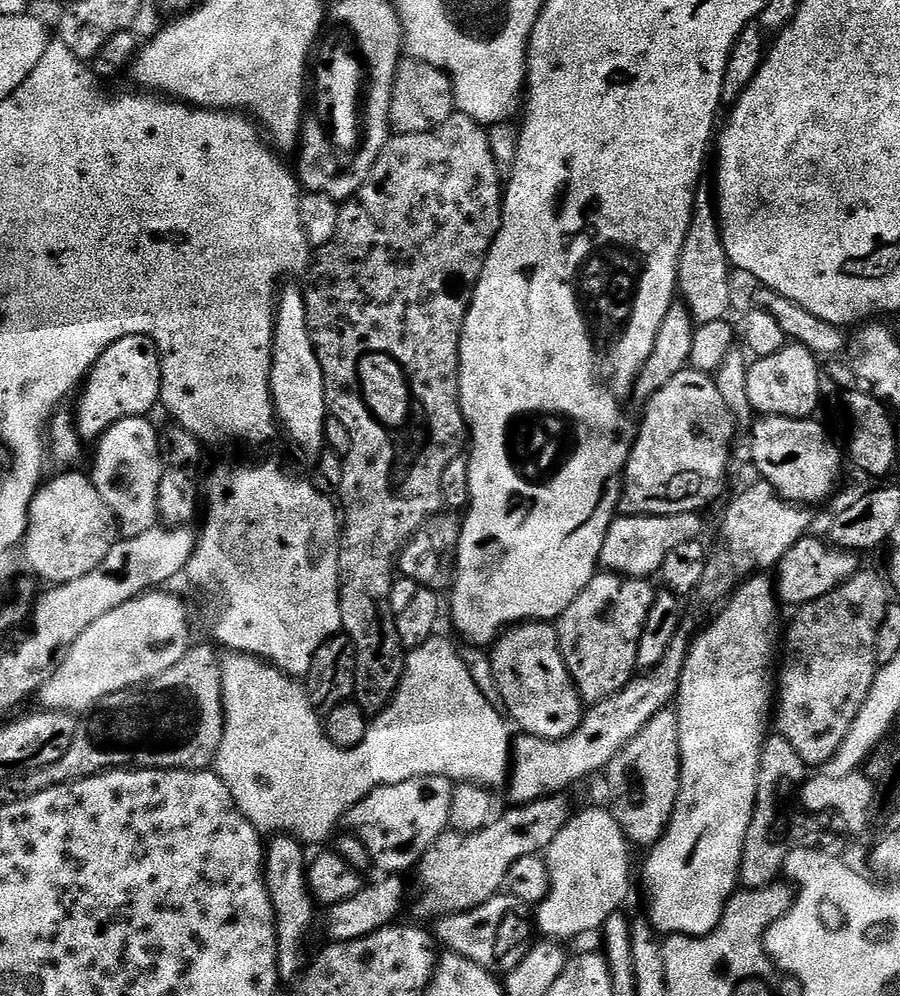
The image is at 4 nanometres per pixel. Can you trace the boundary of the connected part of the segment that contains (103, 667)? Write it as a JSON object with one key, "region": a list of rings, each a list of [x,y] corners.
{"region":[[[168,590],[143,592],[130,602],[110,610],[110,614],[102,614],[98,622],[86,626],[86,630],[78,634],[78,642],[70,646],[70,650],[64,655],[52,677],[40,688],[39,707],[53,712],[87,714],[114,694],[132,688],[136,684],[145,684],[150,678],[162,674],[162,670],[170,670],[170,666],[174,666],[178,658],[185,656],[190,647],[188,612],[178,597],[164,591]]]}

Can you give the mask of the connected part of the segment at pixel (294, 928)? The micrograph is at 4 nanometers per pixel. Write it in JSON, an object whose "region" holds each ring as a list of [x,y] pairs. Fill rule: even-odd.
{"region":[[[287,834],[277,835],[273,840],[276,841],[266,848],[266,879],[274,905],[280,974],[281,977],[288,978],[292,975],[295,977],[302,968],[300,951],[304,948],[304,935],[307,934],[308,923],[312,920],[313,901],[306,895],[306,860],[304,864],[304,856],[300,853],[301,845]]]}

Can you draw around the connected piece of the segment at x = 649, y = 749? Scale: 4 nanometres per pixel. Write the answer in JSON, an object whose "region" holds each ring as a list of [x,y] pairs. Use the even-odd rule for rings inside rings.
{"region":[[[675,707],[663,708],[632,741],[608,763],[606,777],[608,776],[608,800],[612,816],[618,822],[618,826],[624,831],[629,845],[636,844],[643,850],[651,849],[657,844],[664,831],[668,829],[670,818],[674,814],[674,806],[678,802],[678,790],[680,789],[680,743],[678,742],[678,718]]]}

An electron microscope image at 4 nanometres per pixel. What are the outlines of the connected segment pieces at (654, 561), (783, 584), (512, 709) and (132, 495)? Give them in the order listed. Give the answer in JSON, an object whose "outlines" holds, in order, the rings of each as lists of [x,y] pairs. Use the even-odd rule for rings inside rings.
{"outlines":[[[[687,512],[673,516],[620,516],[613,519],[602,542],[599,567],[605,572],[617,572],[620,576],[651,577],[659,573],[670,550],[705,535],[702,517],[700,512]]],[[[809,534],[799,540],[781,558],[775,569],[774,587],[785,605],[788,603],[792,604],[791,606],[799,606],[814,602],[842,586],[858,571],[857,553],[845,552],[844,549],[833,546],[827,539],[815,540],[814,536]]],[[[525,622],[509,627],[501,632],[500,639],[491,645],[490,657],[503,711],[507,713],[515,727],[516,724],[520,727],[521,733],[537,736],[543,740],[561,740],[574,734],[584,718],[586,708],[581,701],[580,691],[577,690],[566,662],[562,658],[560,640],[556,637],[555,627],[551,623]]],[[[131,416],[122,418],[114,426],[110,426],[99,437],[95,445],[96,457],[92,460],[90,479],[98,494],[110,506],[118,532],[121,537],[137,536],[146,530],[157,527],[160,511],[158,510],[158,482],[162,478],[164,469],[164,456],[162,455],[162,436],[156,433],[156,428],[151,424],[148,416]]]]}

